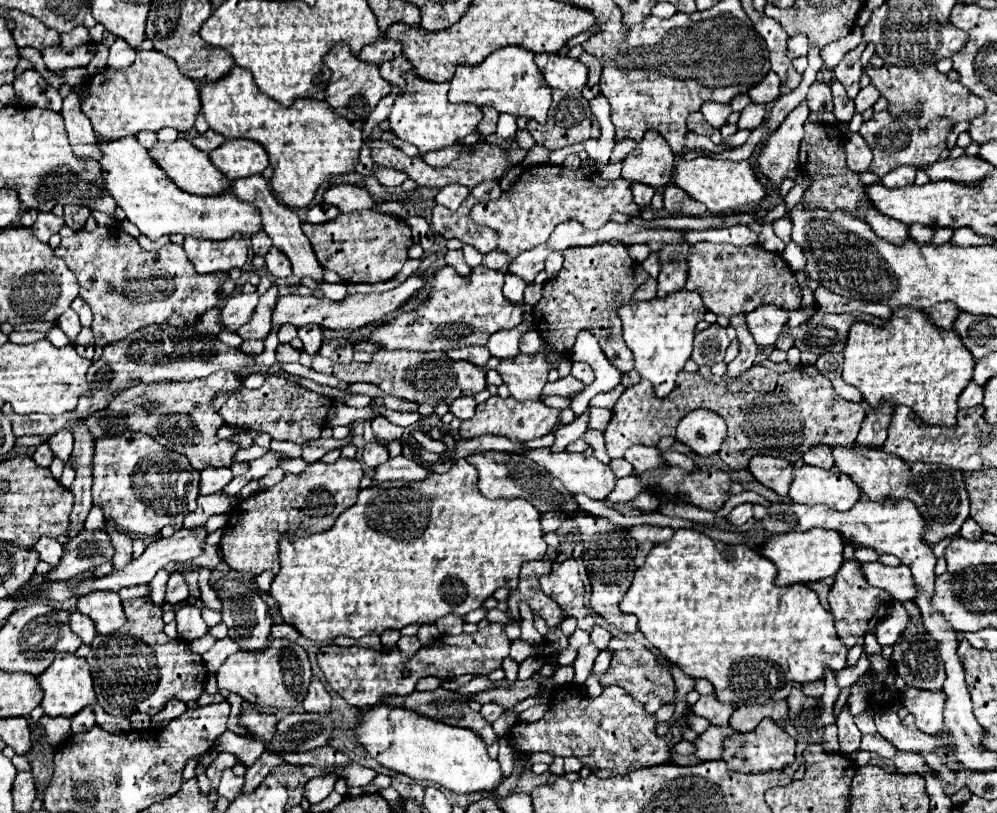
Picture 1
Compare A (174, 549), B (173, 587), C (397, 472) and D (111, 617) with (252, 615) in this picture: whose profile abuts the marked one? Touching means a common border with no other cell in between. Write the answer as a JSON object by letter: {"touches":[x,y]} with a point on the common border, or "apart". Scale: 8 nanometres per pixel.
{"A":"apart","B":"apart","C":"apart","D":"apart"}

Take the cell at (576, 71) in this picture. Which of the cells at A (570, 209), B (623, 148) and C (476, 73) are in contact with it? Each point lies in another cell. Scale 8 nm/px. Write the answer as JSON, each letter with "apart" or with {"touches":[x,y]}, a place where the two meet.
{"A":"apart","B":"apart","C":{"touches":[540,72]}}

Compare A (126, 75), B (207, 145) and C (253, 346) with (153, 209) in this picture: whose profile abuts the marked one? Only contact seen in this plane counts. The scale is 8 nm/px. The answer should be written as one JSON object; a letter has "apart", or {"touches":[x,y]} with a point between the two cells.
{"A":{"touches":[122,137]},"B":"apart","C":"apart"}

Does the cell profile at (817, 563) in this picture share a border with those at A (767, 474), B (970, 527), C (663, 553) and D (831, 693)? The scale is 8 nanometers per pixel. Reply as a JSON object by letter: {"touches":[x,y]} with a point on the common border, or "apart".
{"A":"apart","B":"apart","C":{"touches":[777,573]},"D":"apart"}

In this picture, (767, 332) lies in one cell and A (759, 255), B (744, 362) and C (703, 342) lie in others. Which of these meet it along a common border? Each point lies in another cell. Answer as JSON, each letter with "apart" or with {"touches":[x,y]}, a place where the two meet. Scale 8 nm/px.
{"A":{"touches":[768,304]},"B":{"touches":[751,333]},"C":"apart"}

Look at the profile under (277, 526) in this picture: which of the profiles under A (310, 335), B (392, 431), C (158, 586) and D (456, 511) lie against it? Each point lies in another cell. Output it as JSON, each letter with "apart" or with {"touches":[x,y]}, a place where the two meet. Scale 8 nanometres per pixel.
{"A":"apart","B":"apart","C":"apart","D":{"touches":[311,533]}}

